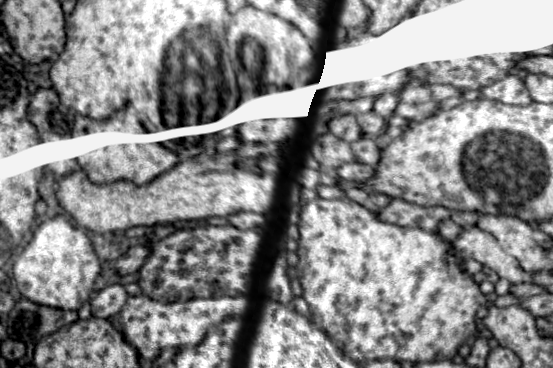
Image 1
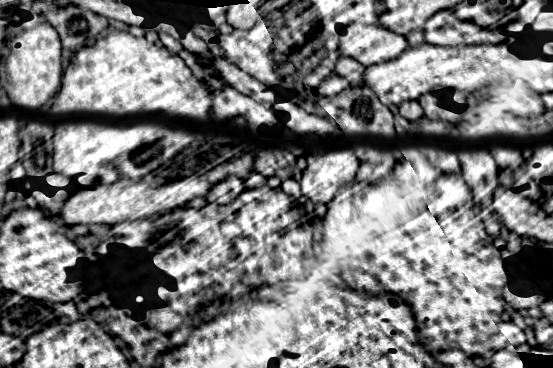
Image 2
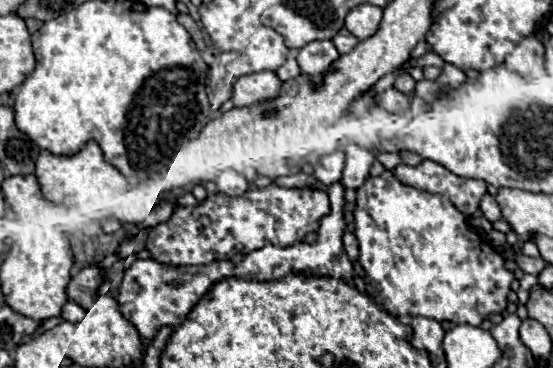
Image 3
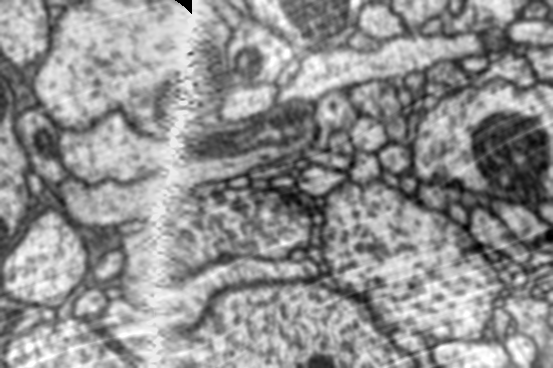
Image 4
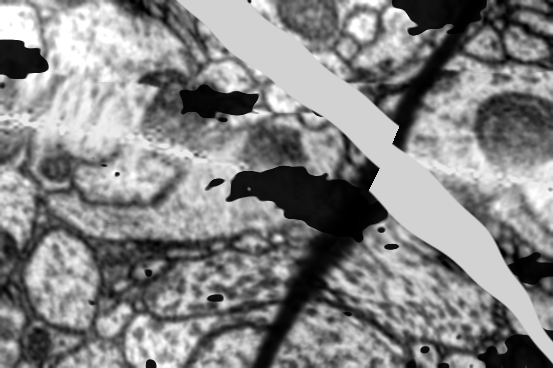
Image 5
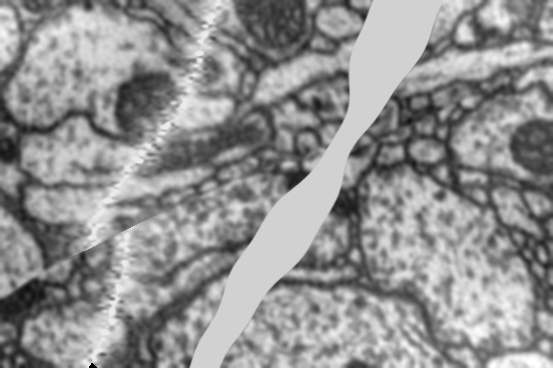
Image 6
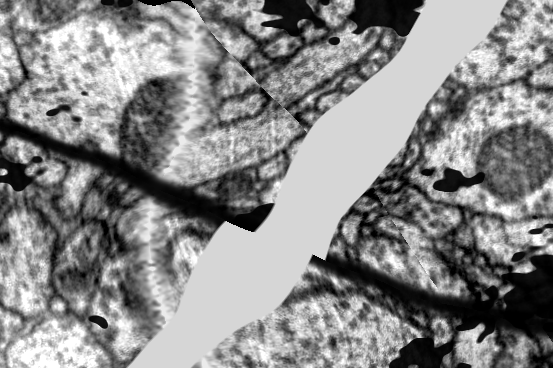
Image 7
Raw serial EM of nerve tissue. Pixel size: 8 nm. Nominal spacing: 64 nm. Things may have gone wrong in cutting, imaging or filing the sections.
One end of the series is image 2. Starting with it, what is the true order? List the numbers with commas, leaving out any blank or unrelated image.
2, 6, 4, 1, 5, 3, 7

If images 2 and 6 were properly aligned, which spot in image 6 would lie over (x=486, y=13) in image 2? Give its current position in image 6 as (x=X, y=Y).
(x=506, y=13)

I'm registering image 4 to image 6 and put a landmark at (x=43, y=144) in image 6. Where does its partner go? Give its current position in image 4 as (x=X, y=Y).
(x=82, y=141)

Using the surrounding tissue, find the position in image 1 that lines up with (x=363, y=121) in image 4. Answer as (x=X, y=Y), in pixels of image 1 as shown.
(x=323, y=140)

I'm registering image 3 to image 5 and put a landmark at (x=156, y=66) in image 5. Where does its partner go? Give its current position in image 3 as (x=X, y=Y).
(x=156, y=63)

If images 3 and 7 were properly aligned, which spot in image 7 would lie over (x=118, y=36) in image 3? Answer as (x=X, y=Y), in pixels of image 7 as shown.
(x=112, y=51)

